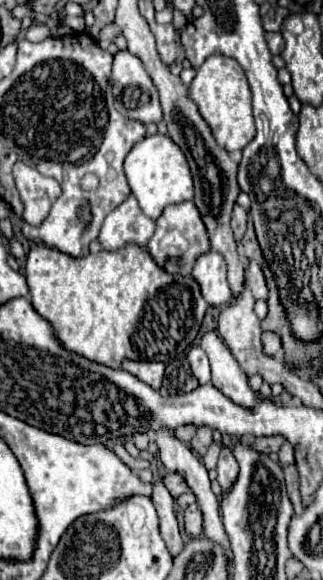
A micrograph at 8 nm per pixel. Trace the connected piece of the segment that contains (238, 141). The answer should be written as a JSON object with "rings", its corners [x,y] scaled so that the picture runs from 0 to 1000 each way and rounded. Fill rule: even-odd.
{"rings":[[[684,93],[641,100],[641,107],[610,121],[610,131],[585,145],[585,166],[610,176],[616,193],[659,224],[666,241],[703,262],[752,259],[752,252],[777,245],[777,238],[789,234],[789,214],[777,197],[777,155],[752,117],[740,114],[740,107],[728,107],[728,100],[703,100]]]}

